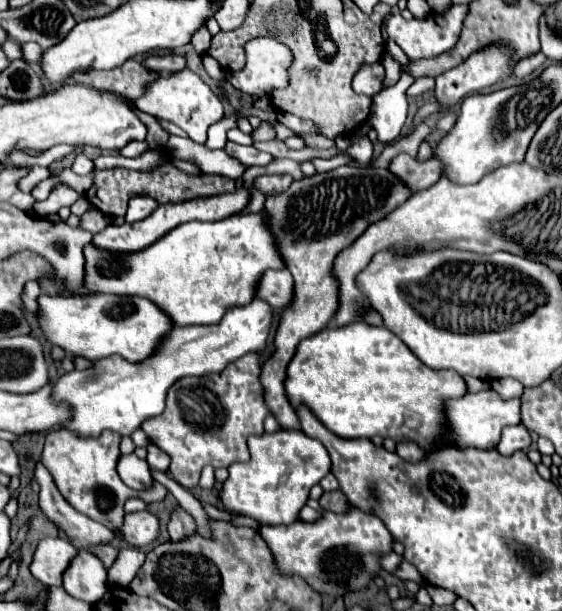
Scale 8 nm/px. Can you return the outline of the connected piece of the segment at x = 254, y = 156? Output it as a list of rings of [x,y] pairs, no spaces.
[[[227,143],[225,145],[225,153],[239,159],[245,167],[251,167],[251,165],[267,165],[273,161],[273,157],[269,153],[263,153],[263,151],[257,151],[255,147],[243,147],[243,145],[237,145],[237,143]]]

